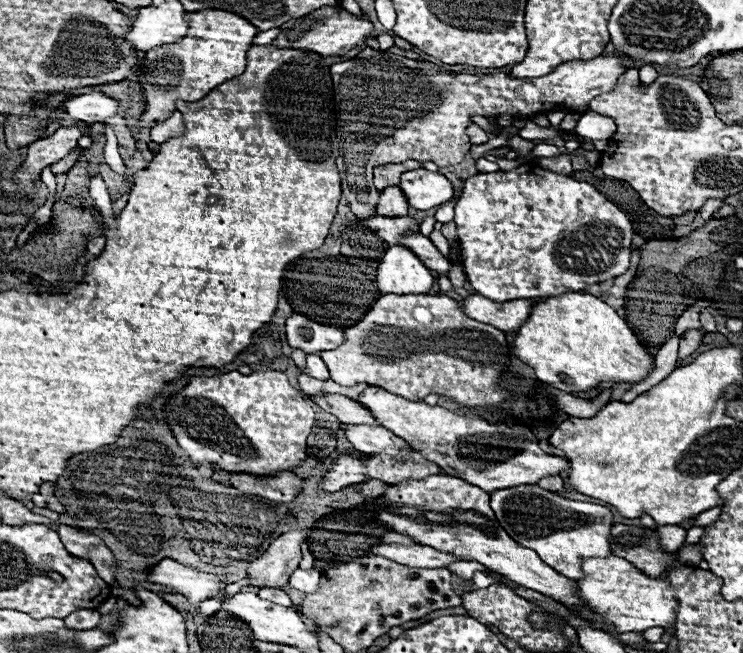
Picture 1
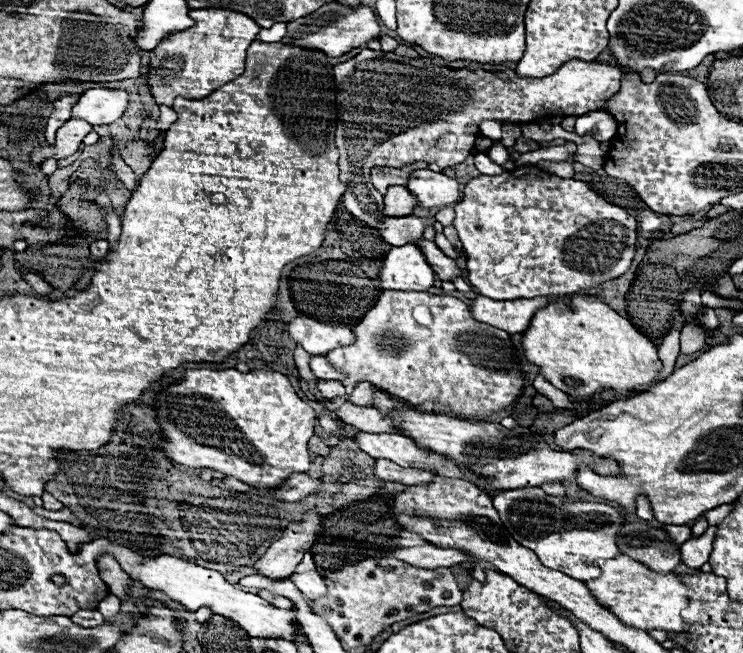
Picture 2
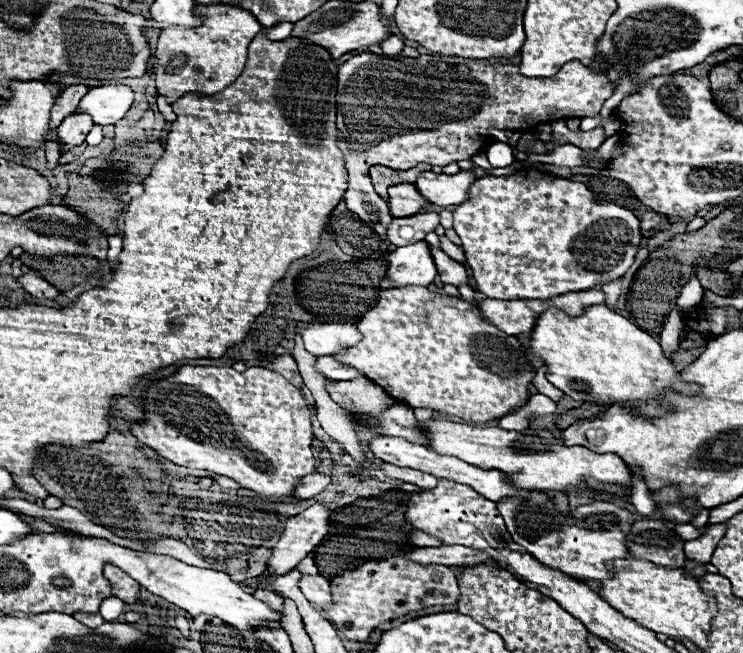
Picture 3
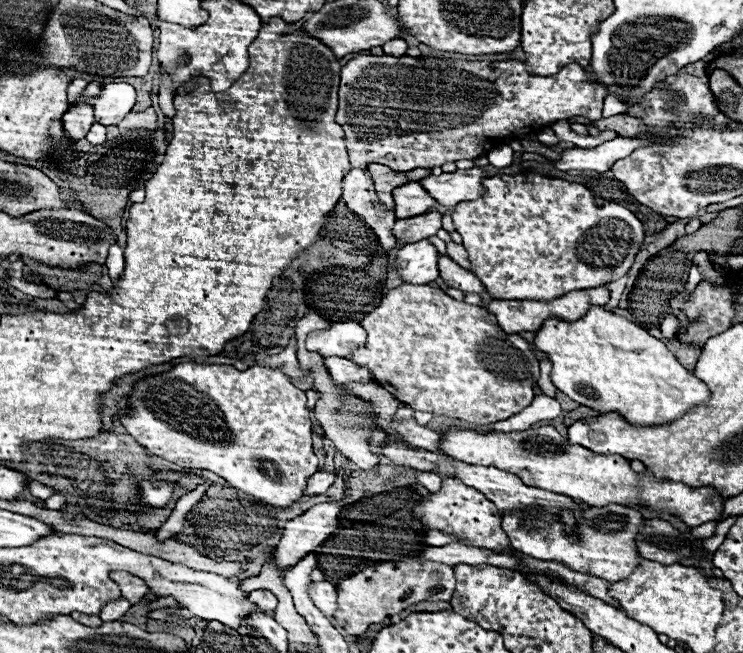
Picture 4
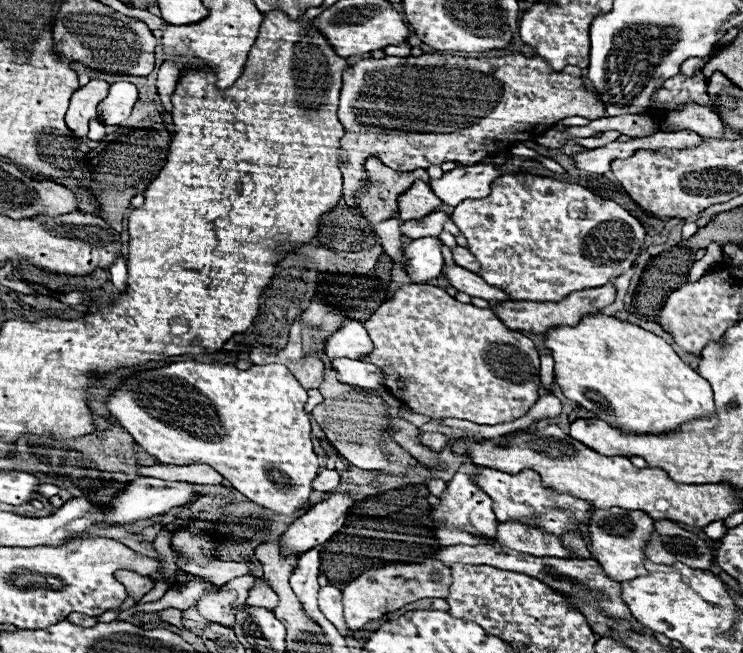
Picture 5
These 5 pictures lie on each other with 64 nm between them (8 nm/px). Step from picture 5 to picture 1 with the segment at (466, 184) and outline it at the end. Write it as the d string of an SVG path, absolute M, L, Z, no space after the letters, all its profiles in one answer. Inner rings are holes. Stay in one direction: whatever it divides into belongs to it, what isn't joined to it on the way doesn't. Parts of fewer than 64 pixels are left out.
M424 168L404 172L398 188L404 192L408 204L416 210L430 210L454 198L452 184L444 174L428 172Z

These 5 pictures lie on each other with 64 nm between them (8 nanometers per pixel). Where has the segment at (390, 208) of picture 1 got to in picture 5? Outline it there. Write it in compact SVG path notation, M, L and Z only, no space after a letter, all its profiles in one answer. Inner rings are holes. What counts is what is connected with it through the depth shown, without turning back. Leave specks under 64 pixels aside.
M416 182L412 188L402 192L398 196L398 218L400 220L412 220L412 218L422 218L434 212L440 206L440 200L432 196L430 188L426 182Z

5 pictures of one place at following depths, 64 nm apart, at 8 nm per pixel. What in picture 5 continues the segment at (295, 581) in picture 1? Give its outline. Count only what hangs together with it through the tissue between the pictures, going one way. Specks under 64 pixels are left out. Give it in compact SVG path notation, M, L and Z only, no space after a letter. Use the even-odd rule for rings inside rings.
M326 584L326 586L320 586L318 590L318 606L320 610L324 612L324 616L340 630L340 634L348 634L348 628L342 620L342 604L340 604L340 596L342 592L332 586L332 584Z

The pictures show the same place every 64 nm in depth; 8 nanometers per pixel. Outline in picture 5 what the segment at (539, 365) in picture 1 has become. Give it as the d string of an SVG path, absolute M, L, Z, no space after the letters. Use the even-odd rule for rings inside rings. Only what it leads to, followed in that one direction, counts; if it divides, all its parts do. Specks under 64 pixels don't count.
M596 312L584 316L576 326L548 328L542 344L546 350L550 350L554 358L554 378L562 388L564 396L578 402L582 408L594 412L598 418L616 424L628 434L672 432L680 424L694 420L696 416L714 414L710 384L688 364L684 364L670 344L636 324Z

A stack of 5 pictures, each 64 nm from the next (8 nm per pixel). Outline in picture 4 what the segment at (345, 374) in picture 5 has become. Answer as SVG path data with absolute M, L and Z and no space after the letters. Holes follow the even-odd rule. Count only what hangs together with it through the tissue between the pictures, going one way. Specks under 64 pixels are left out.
M330 356L324 358L324 366L330 372L332 380L336 384L346 384L346 382L374 382L372 374L366 368L360 368L356 364L352 364L346 358L338 358L338 356Z

